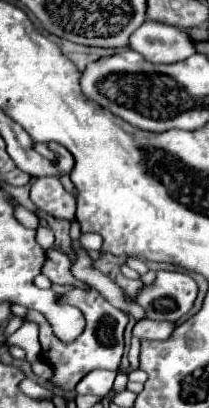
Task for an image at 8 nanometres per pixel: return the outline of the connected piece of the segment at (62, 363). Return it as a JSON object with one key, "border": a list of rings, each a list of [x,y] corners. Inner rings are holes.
{"border":[[[96,289],[82,291],[84,303],[80,303],[80,309],[86,315],[86,329],[84,333],[70,343],[62,343],[56,335],[44,315],[29,310],[24,321],[34,321],[39,327],[39,342],[42,345],[42,359],[52,367],[52,379],[48,383],[52,387],[58,387],[62,391],[72,391],[76,383],[82,379],[82,375],[94,371],[94,369],[112,369],[116,371],[120,367],[122,351],[124,351],[124,327],[128,325],[128,315],[120,309],[112,307]]]}

